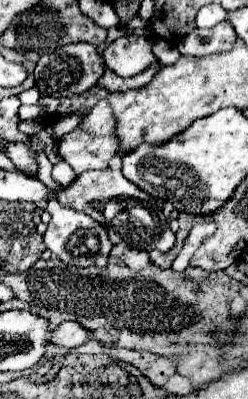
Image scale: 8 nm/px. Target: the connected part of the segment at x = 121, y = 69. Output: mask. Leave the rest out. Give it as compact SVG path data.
M122 36L102 50L102 58L106 68L118 76L130 78L156 62L150 46L152 42L144 36Z

